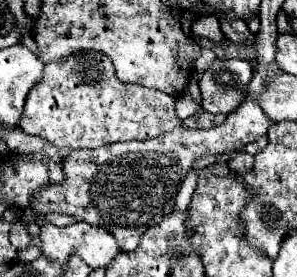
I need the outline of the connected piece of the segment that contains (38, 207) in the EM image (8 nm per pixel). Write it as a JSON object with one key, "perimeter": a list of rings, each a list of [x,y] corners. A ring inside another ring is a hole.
{"perimeter":[[[244,101],[244,105],[232,111],[222,125],[210,129],[188,129],[178,125],[174,131],[148,141],[128,141],[98,149],[74,149],[62,163],[64,181],[40,189],[32,197],[30,207],[36,215],[64,213],[76,217],[76,221],[88,221],[94,227],[104,225],[116,237],[120,251],[134,251],[142,233],[158,225],[162,217],[174,209],[176,189],[192,169],[194,161],[240,151],[246,143],[266,135],[270,125],[272,121],[264,117],[260,105]],[[144,165],[150,173],[148,177],[138,173]],[[126,169],[130,171],[128,175],[124,175]]]}

